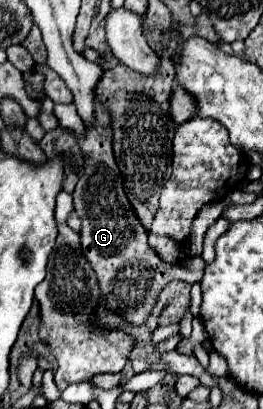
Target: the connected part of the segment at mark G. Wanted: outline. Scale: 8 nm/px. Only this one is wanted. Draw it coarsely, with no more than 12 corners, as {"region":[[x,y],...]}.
{"region":[[110,116],[78,140],[80,244],[104,308],[134,326],[206,262],[150,248],[112,154]]}

